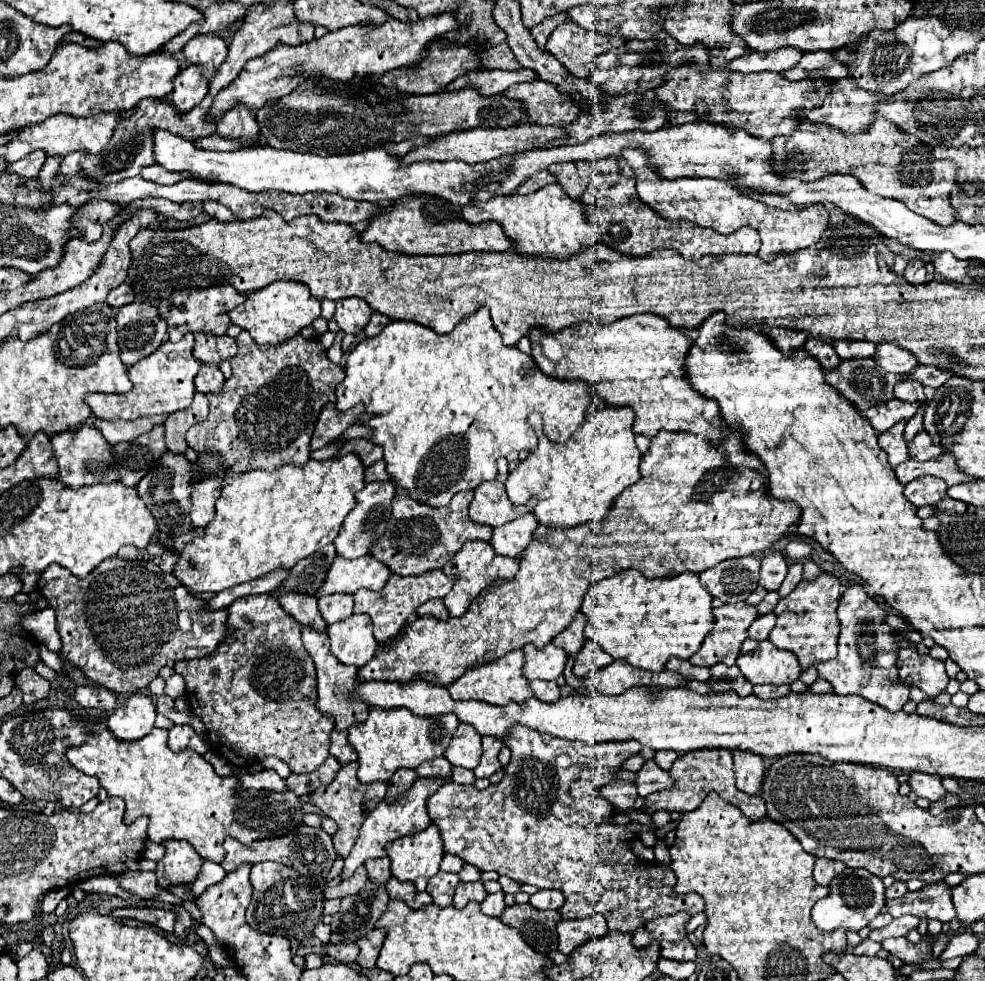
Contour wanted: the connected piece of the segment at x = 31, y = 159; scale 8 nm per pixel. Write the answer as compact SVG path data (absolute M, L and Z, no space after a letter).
M37 150L37 152L31 152L13 164L7 164L5 170L11 170L13 174L19 174L21 178L35 178L39 174L43 162L45 162L45 154L41 150Z

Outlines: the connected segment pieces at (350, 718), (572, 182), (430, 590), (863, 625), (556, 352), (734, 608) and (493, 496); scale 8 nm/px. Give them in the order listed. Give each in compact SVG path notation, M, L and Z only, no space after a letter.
M305 626L303 628L303 644L305 644L305 650L313 656L313 662L317 666L317 692L319 692L317 708L323 714L329 714L329 716L335 718L335 730L349 730L351 726L363 722L369 714L369 708L365 708L365 706L359 708L359 702L355 698L349 698L355 692L355 686L357 686L357 668L339 662L329 652L325 632L321 634L321 632Z
M613 158L601 162L563 162L563 164L551 164L549 172L557 178L557 182L571 198L579 200L587 184L591 182L591 176L617 172L617 164L613 162Z
M431 570L425 572L421 576L391 576L391 580L387 582L387 586L379 592L369 592L369 590L359 590L355 594L355 612L357 614L369 614L375 626L375 638L377 642L387 642L389 638L393 638L401 626L417 612L417 608L433 598L445 598L449 594L449 590L453 588L455 580L447 574L443 574L441 570Z
M851 584L839 604L839 654L833 660L821 662L817 666L819 676L833 684L835 694L857 694L873 704L885 706L889 712L899 712L909 700L909 686L897 678L897 640L895 632L887 630L883 622L885 608L881 608L861 584Z
M639 314L621 318L613 324L591 324L581 322L575 326L569 326L555 334L545 334L543 330L535 328L529 334L531 338L531 356L541 368L543 374L557 378L557 380L583 380L591 386L591 392L601 398L607 406L623 408L629 406L635 410L635 424L633 432L643 434L647 438L653 438L657 432L691 432L697 436L703 436L705 442L711 442L711 446L719 446L723 442L723 422L719 414L719 406L713 400L707 400L703 394L695 392L693 386L689 386L689 380L685 378L685 358L687 350L693 346L693 338L685 330L677 330L669 326L665 318L659 318L655 314Z
M747 602L723 604L713 610L713 616L715 626L711 634L707 634L703 646L689 658L689 662L695 666L715 666L719 662L733 666L751 622L759 616L757 608Z
M499 458L497 460L499 474L495 480L481 482L475 488L475 498L469 507L469 517L471 520L487 524L487 526L501 526L517 516L523 516L525 512L533 512L535 508L535 498L529 500L525 506L513 506L505 494L505 480L507 480L507 460Z

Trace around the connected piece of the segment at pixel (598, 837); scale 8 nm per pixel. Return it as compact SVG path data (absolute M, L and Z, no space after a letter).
M511 726L511 734L507 734L507 740L505 740L505 746L511 750L511 762L509 766L505 766L505 776L499 784L489 784L483 792L477 790L473 784L469 786L463 786L463 784L457 784L457 782L447 782L443 788L439 788L435 794L431 794L427 798L427 812L429 812L429 818L431 822L439 828L441 832L441 838L443 838L443 850L447 854L453 854L453 856L459 856L465 864L471 864L479 870L495 870L497 874L501 876L507 876L519 884L533 884L537 888L551 888L551 890L559 890L563 896L565 896L565 904L559 908L561 916L565 920L575 920L575 918L587 918L591 916L593 912L599 912L607 918L607 924L609 924L609 930L615 930L615 932L633 932L635 928L639 928L643 922L647 920L655 920L655 918L661 918L661 916L669 916L669 914L675 914L675 912L687 912L687 914L699 914L703 912L703 898L701 896L681 896L681 894L675 894L673 886L675 886L675 874L669 866L653 866L641 858L637 858L631 850L631 842L637 838L637 834L633 830L629 830L627 826L617 826L613 824L613 816L617 814L615 806L609 804L609 800L605 800L599 790L605 786L605 784L611 784L613 782L613 776L617 770L621 770L623 762L635 754L641 752L643 746L639 746L639 742L601 742L601 744L585 744L585 742L567 742L565 738L551 738L551 734L543 734L539 730L531 730L529 726Z

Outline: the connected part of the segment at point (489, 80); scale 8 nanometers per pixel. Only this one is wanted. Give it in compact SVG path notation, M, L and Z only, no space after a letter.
M473 70L459 78L455 78L447 88L443 90L463 90L465 86L471 86L479 90L483 96L495 96L505 92L509 86L519 82L533 82L537 80L537 74L533 70Z

